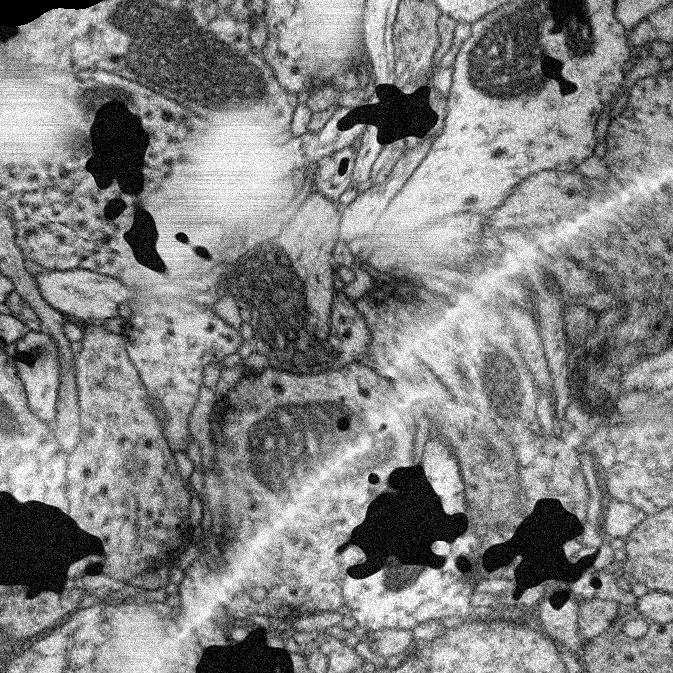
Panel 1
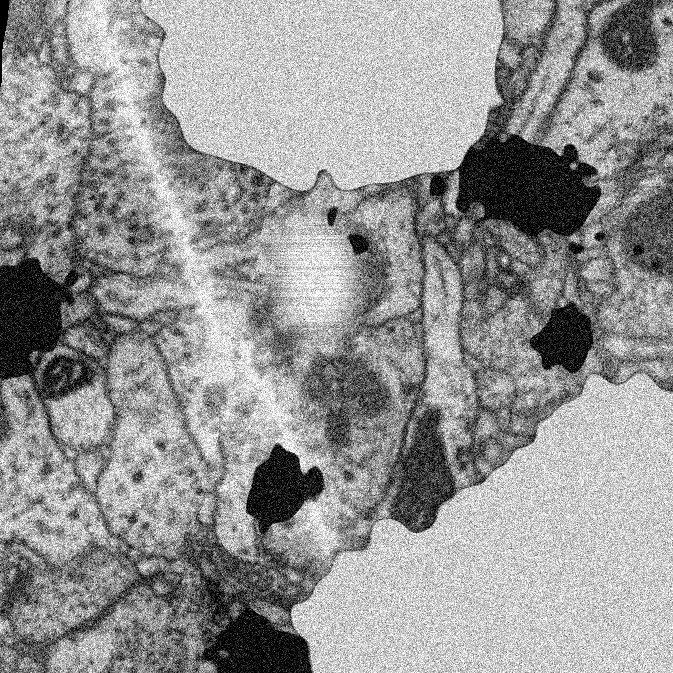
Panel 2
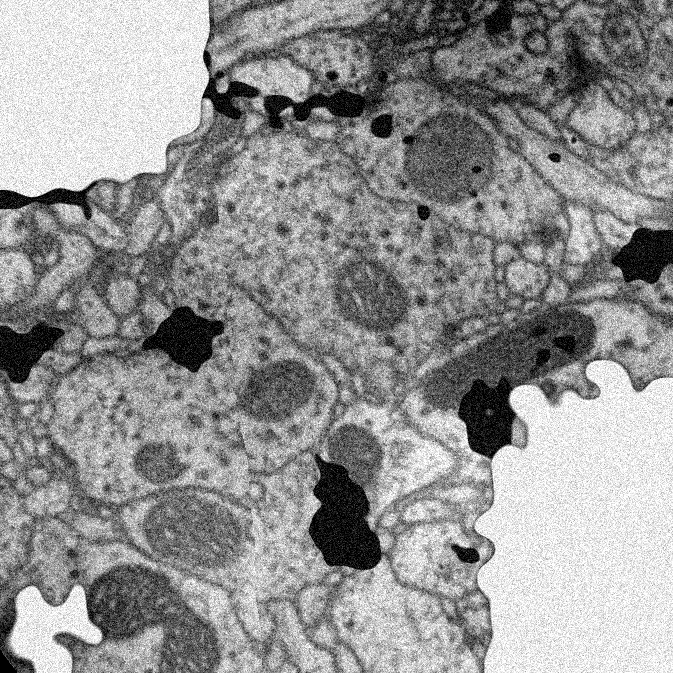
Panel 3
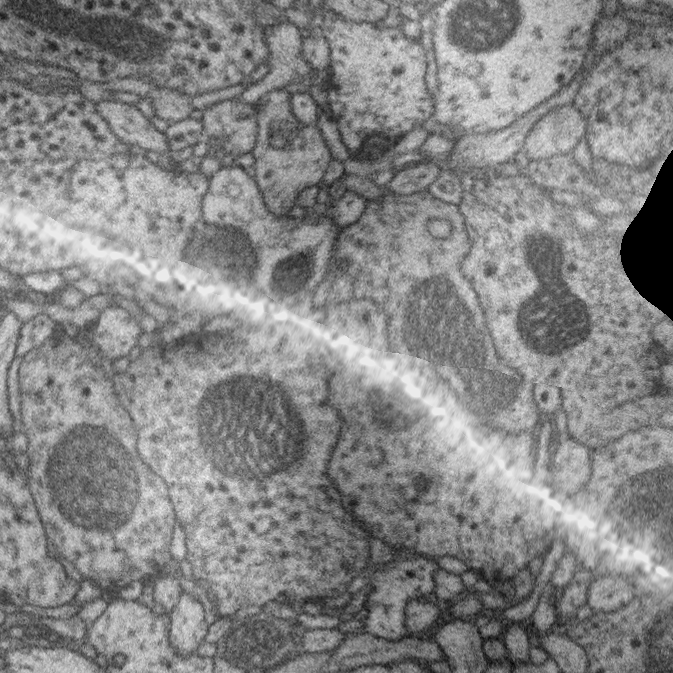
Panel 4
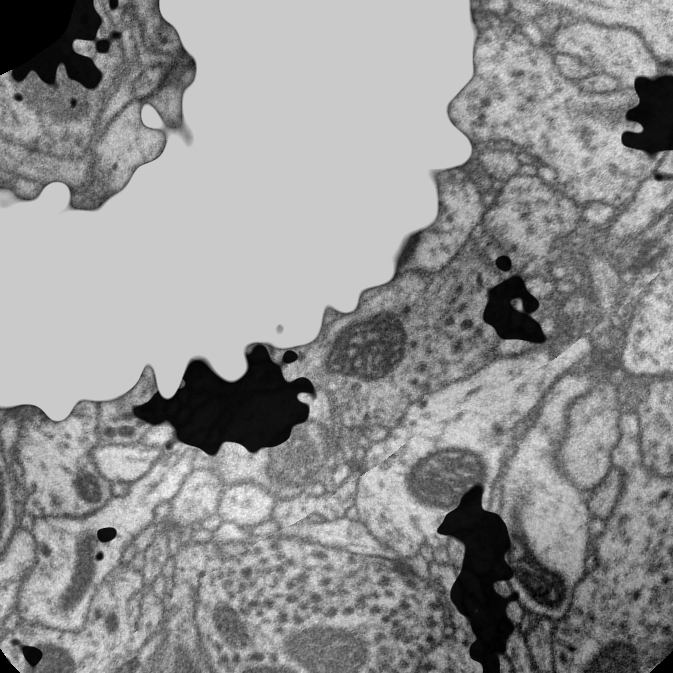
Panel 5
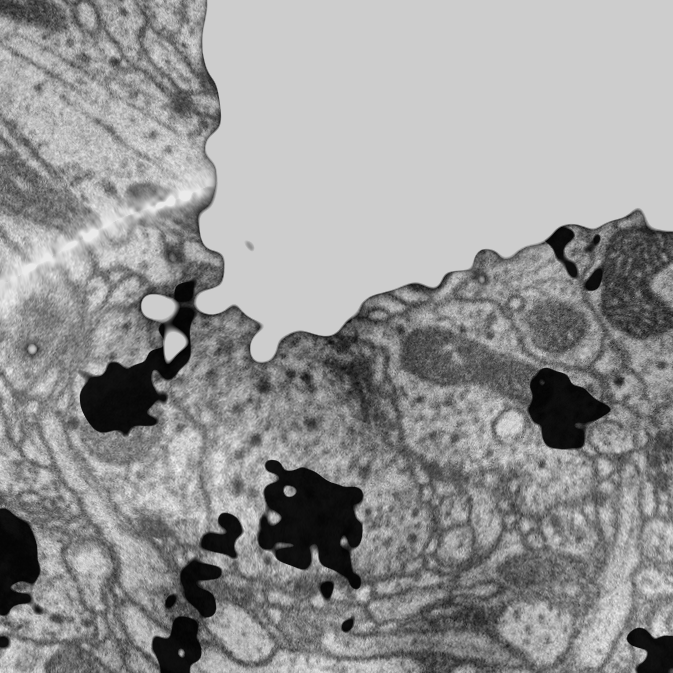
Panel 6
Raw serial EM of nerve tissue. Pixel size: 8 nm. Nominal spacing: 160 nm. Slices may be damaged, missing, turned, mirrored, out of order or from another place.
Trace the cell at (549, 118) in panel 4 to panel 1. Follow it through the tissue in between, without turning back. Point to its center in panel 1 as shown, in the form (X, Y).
(549, 191)

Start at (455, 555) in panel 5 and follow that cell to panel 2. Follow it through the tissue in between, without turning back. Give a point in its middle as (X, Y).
(154, 490)

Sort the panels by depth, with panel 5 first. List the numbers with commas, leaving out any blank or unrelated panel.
5, 2, 1, 4, 3, 6

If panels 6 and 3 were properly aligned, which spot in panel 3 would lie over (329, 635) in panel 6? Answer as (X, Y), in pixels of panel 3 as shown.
(176, 178)

